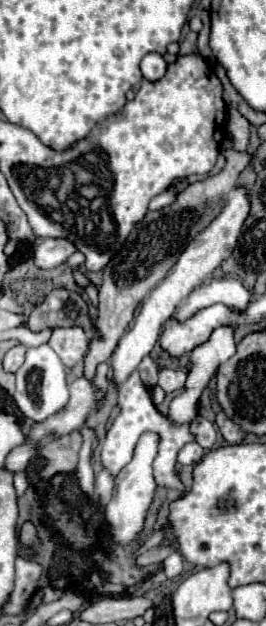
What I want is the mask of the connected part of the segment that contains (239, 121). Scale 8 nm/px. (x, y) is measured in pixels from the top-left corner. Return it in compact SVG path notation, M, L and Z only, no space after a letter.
M238 109L228 111L228 131L234 137L234 149L244 151L250 141L250 123L244 115L240 115Z

